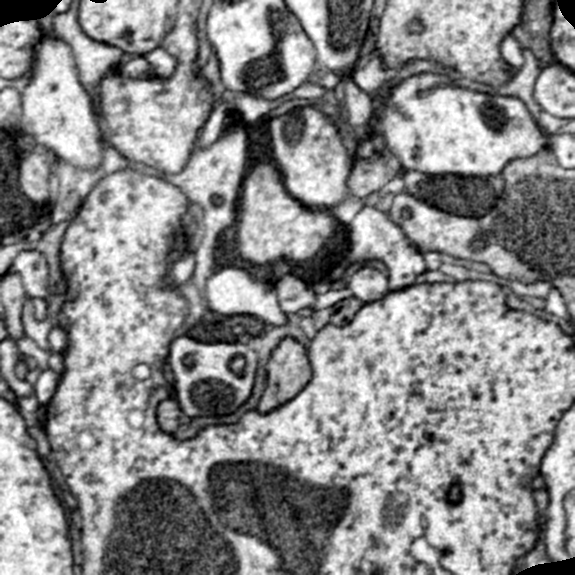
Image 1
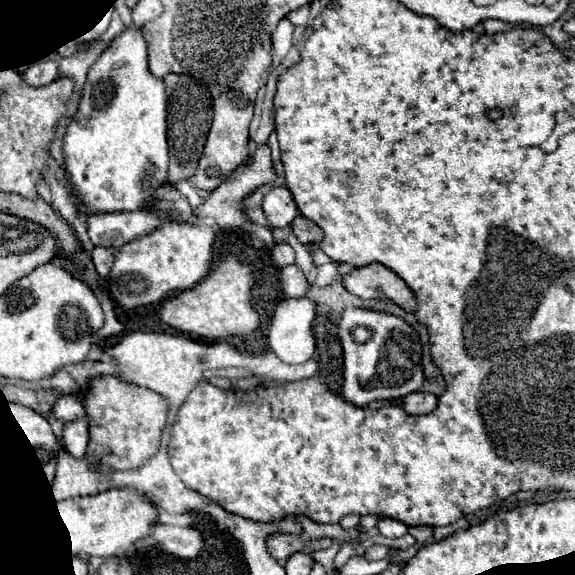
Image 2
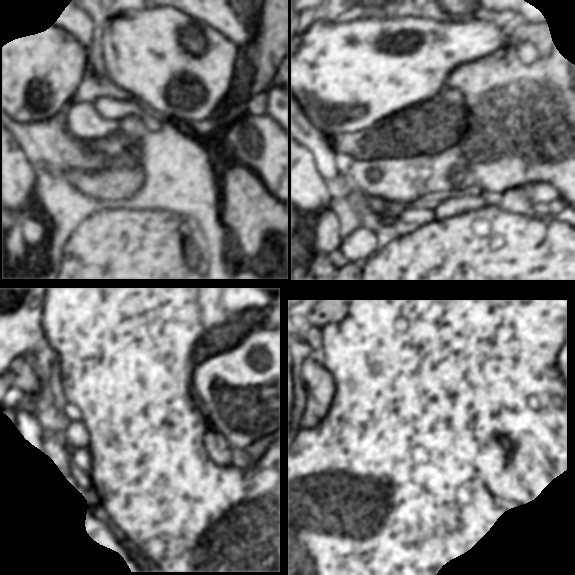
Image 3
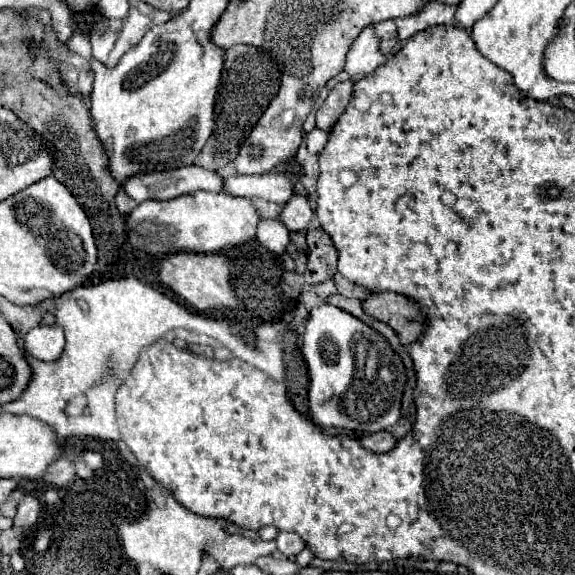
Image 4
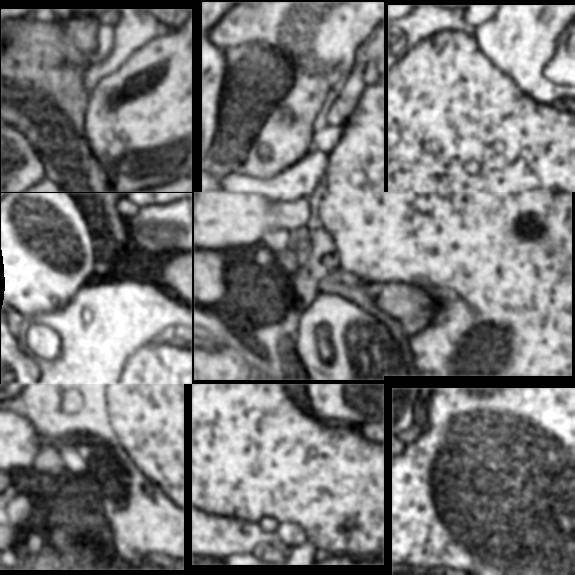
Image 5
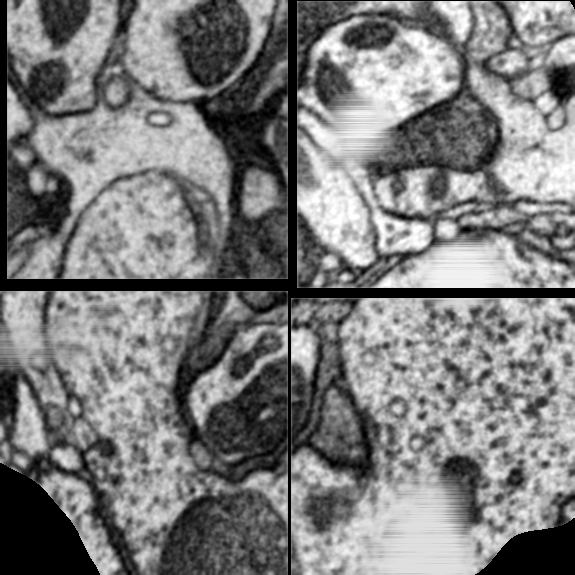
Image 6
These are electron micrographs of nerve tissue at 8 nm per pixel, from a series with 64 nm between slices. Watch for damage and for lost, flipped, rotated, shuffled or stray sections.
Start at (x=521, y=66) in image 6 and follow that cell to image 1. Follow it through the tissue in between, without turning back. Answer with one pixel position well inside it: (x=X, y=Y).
(x=432, y=127)

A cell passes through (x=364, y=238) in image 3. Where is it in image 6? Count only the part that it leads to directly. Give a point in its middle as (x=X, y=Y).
(x=324, y=196)

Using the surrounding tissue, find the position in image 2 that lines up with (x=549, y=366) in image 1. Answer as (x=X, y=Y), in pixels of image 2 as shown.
(x=360, y=24)

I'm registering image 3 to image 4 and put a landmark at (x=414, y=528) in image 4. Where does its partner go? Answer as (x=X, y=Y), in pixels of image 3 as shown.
(x=174, y=539)

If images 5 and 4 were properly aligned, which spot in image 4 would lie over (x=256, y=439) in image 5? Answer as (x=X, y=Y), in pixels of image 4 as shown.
(x=256, y=449)

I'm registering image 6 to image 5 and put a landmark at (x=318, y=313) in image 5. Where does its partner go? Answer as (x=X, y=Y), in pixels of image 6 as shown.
(x=280, y=334)

